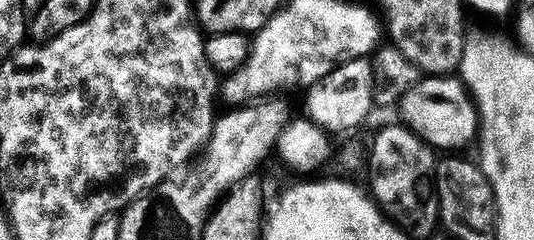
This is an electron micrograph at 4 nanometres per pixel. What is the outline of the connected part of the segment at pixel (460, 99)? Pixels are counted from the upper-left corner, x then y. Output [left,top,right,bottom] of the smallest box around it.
[401,74,480,150]

